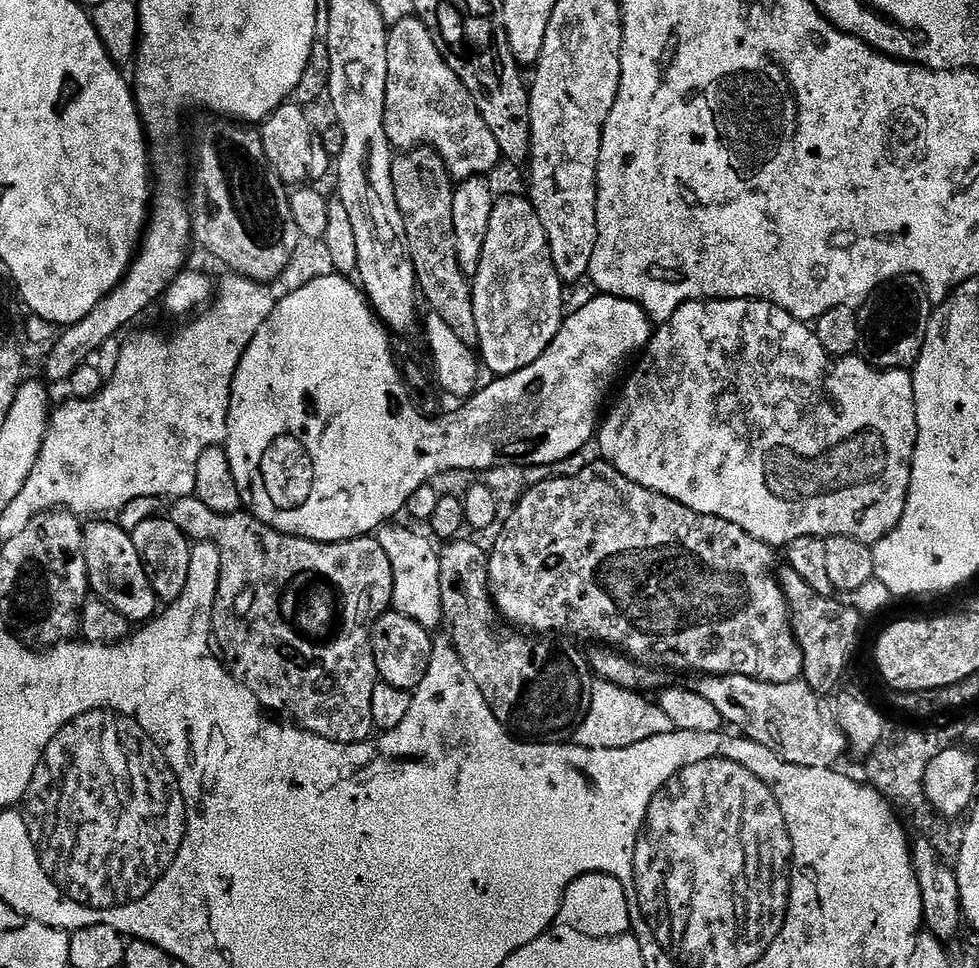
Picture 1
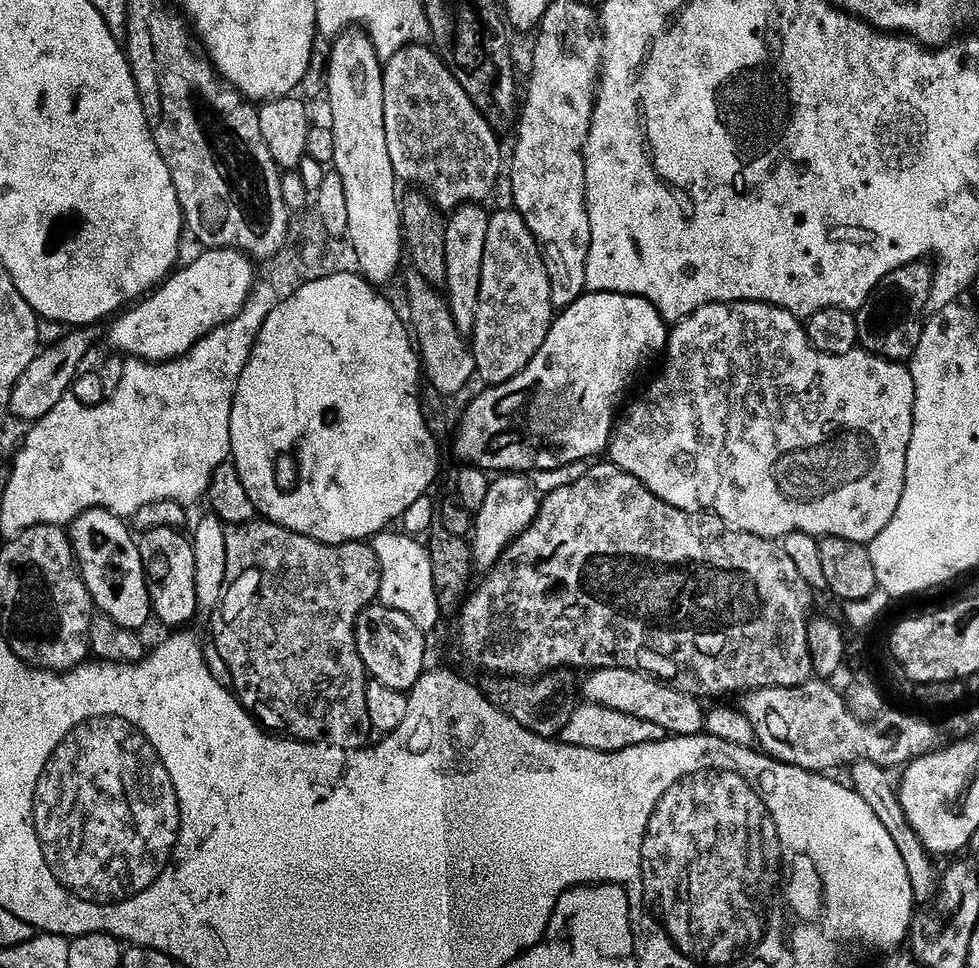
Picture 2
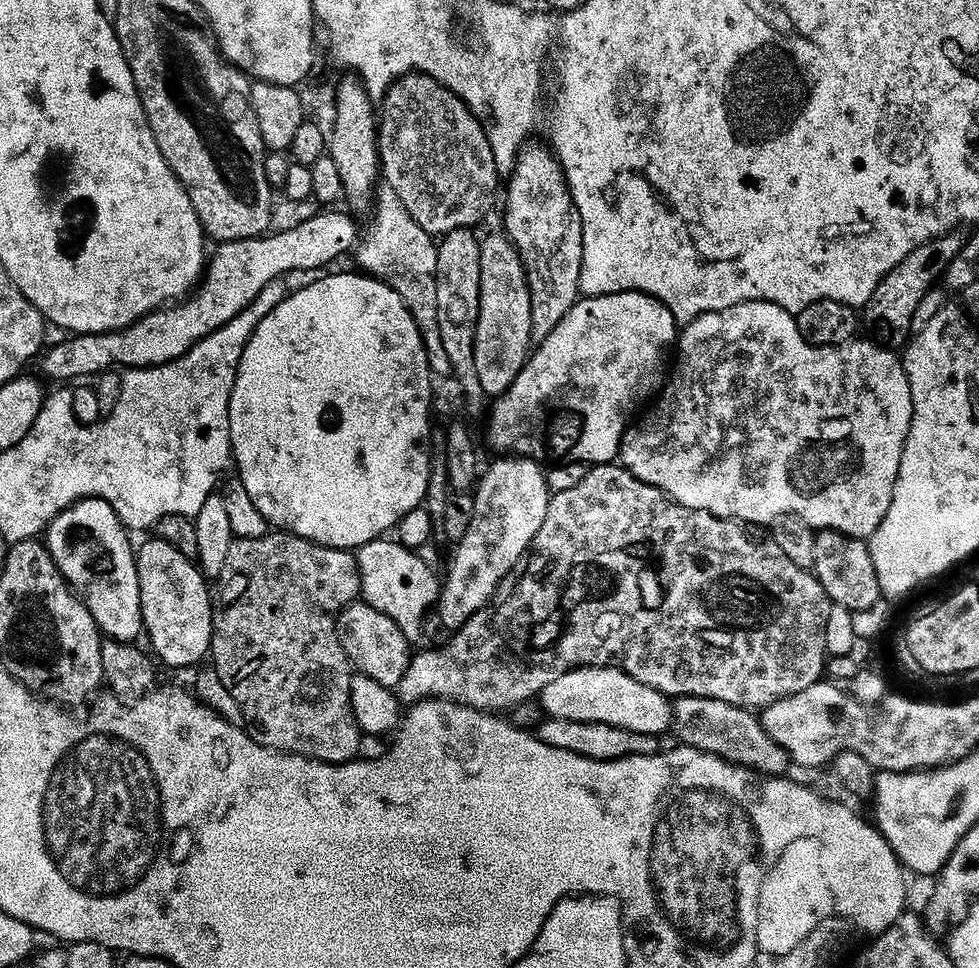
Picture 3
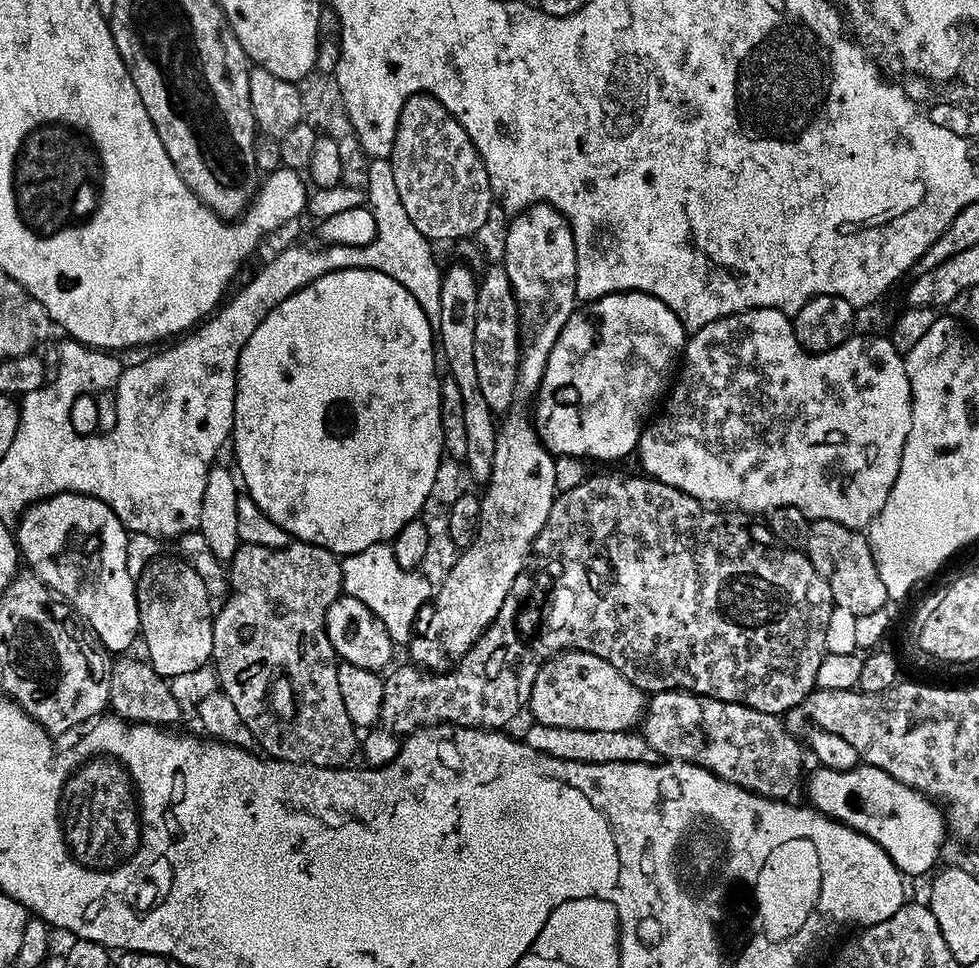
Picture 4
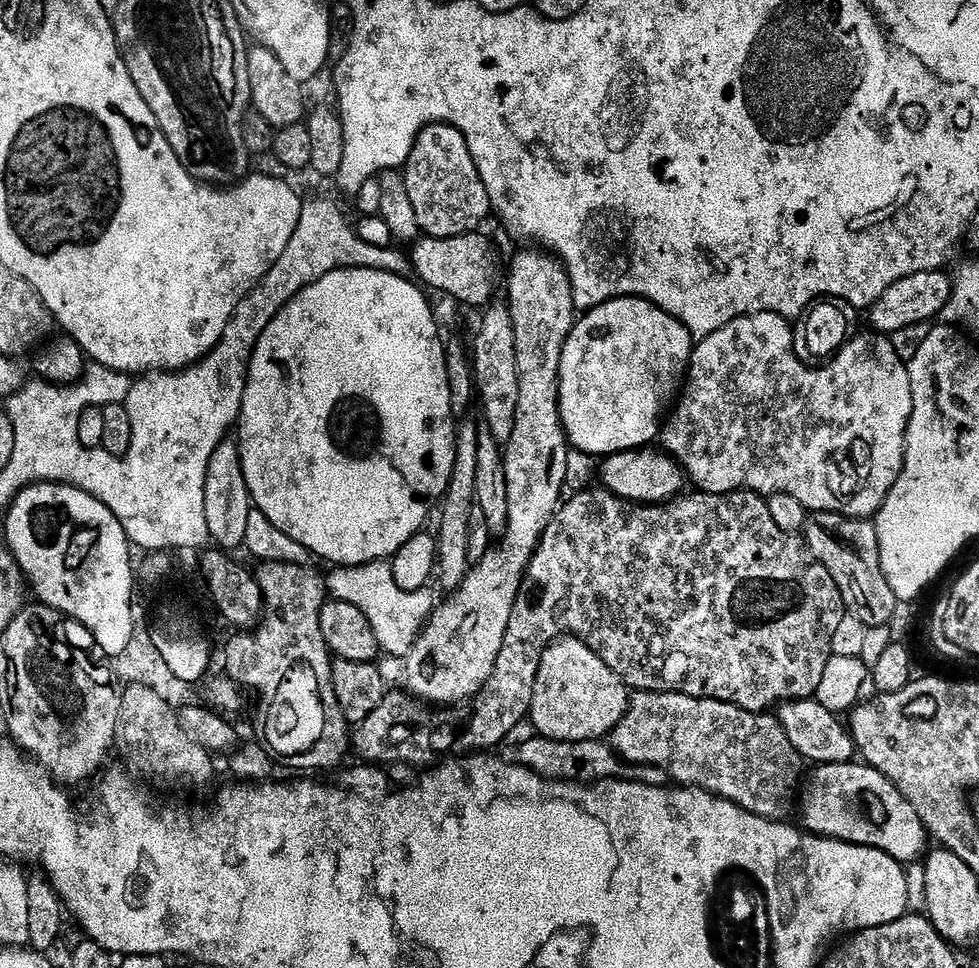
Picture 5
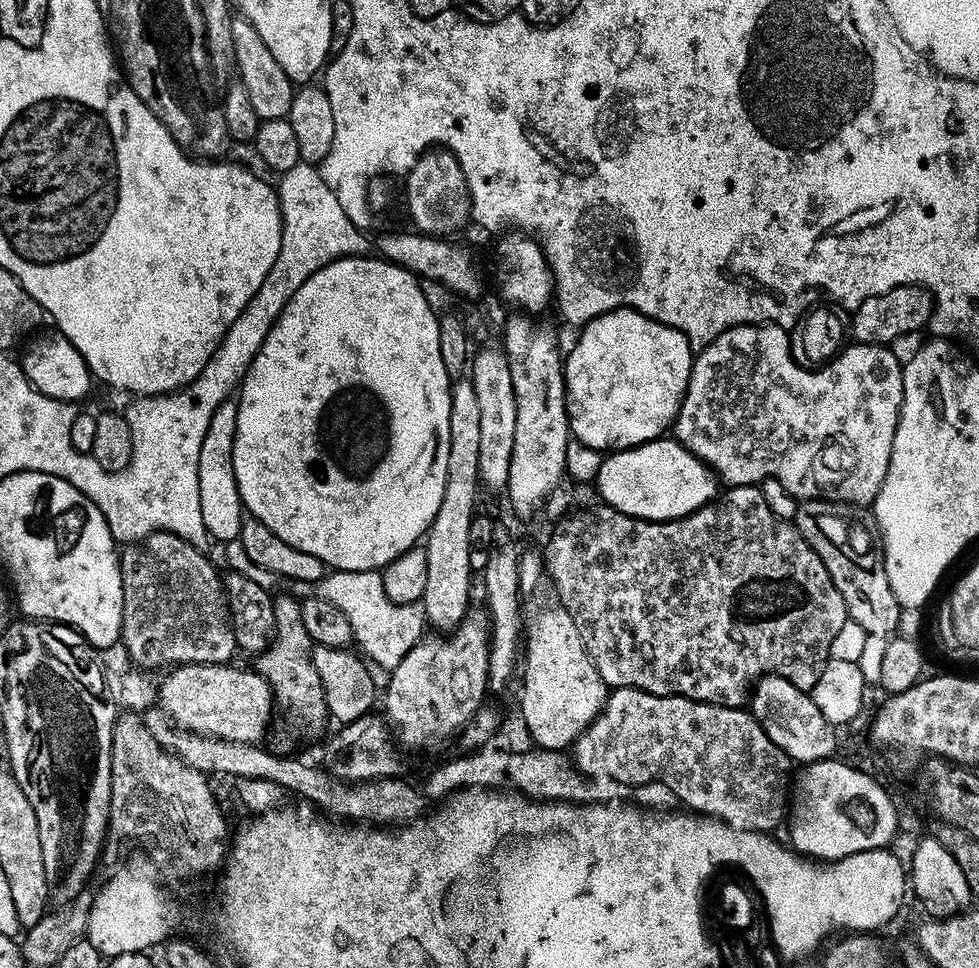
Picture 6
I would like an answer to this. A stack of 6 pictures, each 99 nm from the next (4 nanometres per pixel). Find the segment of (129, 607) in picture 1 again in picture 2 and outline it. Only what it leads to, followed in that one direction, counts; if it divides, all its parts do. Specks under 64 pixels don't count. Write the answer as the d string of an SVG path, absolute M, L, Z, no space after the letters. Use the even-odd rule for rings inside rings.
M104 508L84 512L70 526L72 552L84 585L92 595L92 603L103 615L133 630L144 630L153 619L152 599L148 593L148 578L144 575L137 537L121 517Z

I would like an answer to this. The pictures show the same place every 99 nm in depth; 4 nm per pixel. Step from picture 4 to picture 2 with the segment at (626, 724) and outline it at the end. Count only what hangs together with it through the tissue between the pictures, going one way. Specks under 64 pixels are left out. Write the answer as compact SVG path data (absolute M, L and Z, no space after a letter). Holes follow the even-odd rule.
M602 668L589 676L592 677L582 684L583 699L589 704L642 718L642 722L654 722L654 726L662 726L664 733L672 736L699 736L705 731L706 708L700 705L703 703L695 696L679 692L670 684L628 668Z

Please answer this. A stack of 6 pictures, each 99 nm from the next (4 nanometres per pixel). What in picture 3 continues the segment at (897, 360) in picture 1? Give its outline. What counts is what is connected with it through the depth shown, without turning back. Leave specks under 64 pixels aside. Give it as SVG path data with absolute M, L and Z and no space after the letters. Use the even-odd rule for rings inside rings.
M956 234L937 238L929 243L921 244L914 249L903 262L885 276L884 281L876 288L872 299L868 301L862 312L862 324L872 331L871 339L875 343L889 349L900 350L909 343L908 327L916 320L916 311L924 300L924 295L941 279L952 266L953 260L960 255L962 240Z

